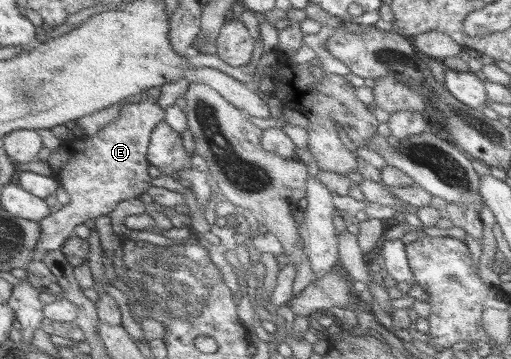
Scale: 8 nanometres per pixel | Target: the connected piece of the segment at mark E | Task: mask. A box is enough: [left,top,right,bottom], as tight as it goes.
[34,100,167,261]

